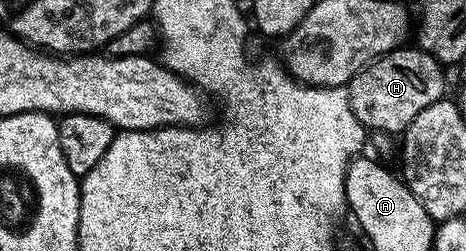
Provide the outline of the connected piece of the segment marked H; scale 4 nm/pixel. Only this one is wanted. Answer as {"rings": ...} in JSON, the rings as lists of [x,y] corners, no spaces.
{"rings":[[[399,48],[380,55],[372,63],[363,67],[346,86],[352,112],[356,112],[356,120],[360,120],[360,124],[366,127],[367,131],[391,136],[401,135],[424,108],[447,97],[445,74],[447,71],[442,63],[433,58],[428,51],[419,48],[406,49]]]}

